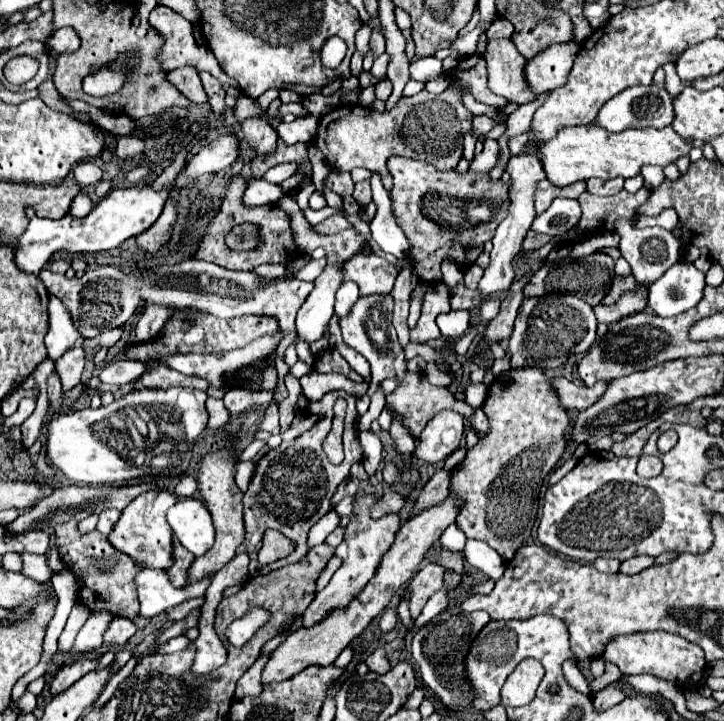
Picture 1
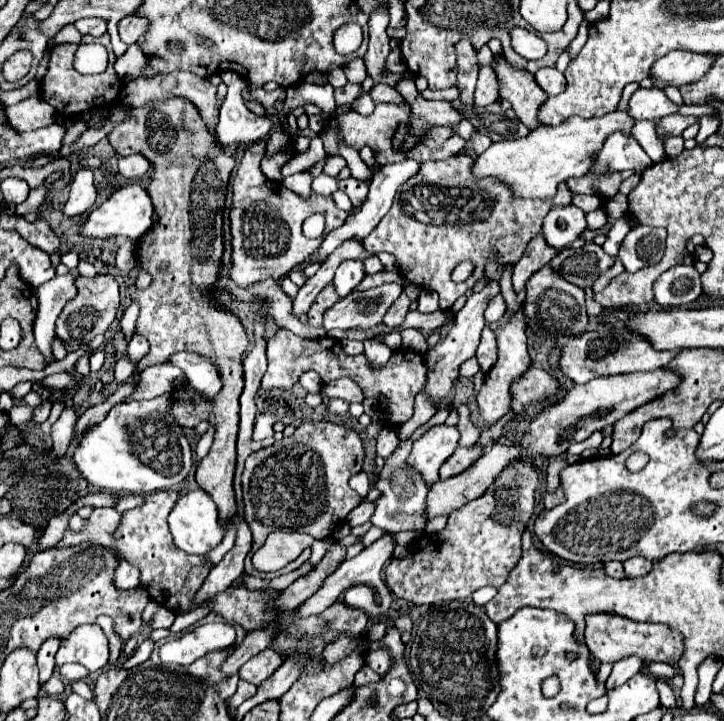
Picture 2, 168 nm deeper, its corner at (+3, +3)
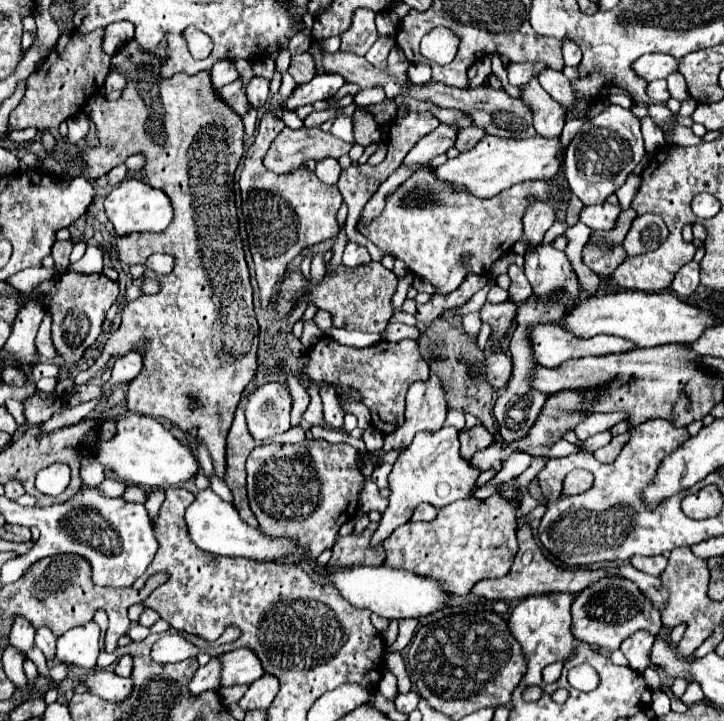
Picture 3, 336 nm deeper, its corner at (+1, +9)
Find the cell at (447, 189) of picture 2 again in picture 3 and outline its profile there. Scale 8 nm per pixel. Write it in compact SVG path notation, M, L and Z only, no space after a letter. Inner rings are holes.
M419 168L419 172L415 172L409 180L405 180L387 198L387 206L385 206L383 214L377 220L373 220L371 226L363 228L361 232L383 252L389 252L395 258L403 260L409 272L413 272L419 278L429 280L435 286L435 292L443 294L443 296L457 290L461 286L461 282L465 280L467 272L487 274L495 260L503 258L505 254L509 254L513 250L513 244L519 242L523 236L521 220L523 220L523 212L527 212L527 204L531 198L543 200L545 204L551 204L551 208L561 206L561 186L553 184L553 182L541 182L541 180L523 182L523 184L515 184L515 186L503 190L499 196L477 198L477 196L471 196L471 192L447 192L447 184L439 184L439 180L435 180L435 176L431 176L431 172L435 172L435 170ZM463 254L471 254L469 270L465 270L461 266Z

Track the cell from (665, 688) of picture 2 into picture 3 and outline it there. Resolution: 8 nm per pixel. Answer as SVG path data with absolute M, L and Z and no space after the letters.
M647 668L647 672L643 672L643 678L647 680L647 684L649 684L649 688L653 688L653 690L659 690L659 688L663 688L663 680L661 680L661 676L659 676L659 672L655 670L655 668Z

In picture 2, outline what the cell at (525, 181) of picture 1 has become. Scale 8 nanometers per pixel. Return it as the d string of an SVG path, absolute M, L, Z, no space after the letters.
M493 280L481 292L471 294L467 298L467 304L457 312L455 322L449 326L447 338L441 340L437 346L427 350L429 374L427 374L427 382L423 386L423 392L433 402L435 410L453 410L453 398L451 396L453 396L453 384L459 378L459 366L465 360L473 358L475 352L477 352L477 346L479 346L479 340L481 340L481 330L485 326L483 312L485 312L485 306L489 304L489 298L493 298L493 294L499 294L499 284L493 282Z

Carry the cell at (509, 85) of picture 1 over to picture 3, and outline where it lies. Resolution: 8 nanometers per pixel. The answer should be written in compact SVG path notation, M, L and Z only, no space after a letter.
M537 76L521 86L521 100L531 108L533 126L539 136L555 138L561 134L565 124L565 108L551 100L551 96L537 82Z

